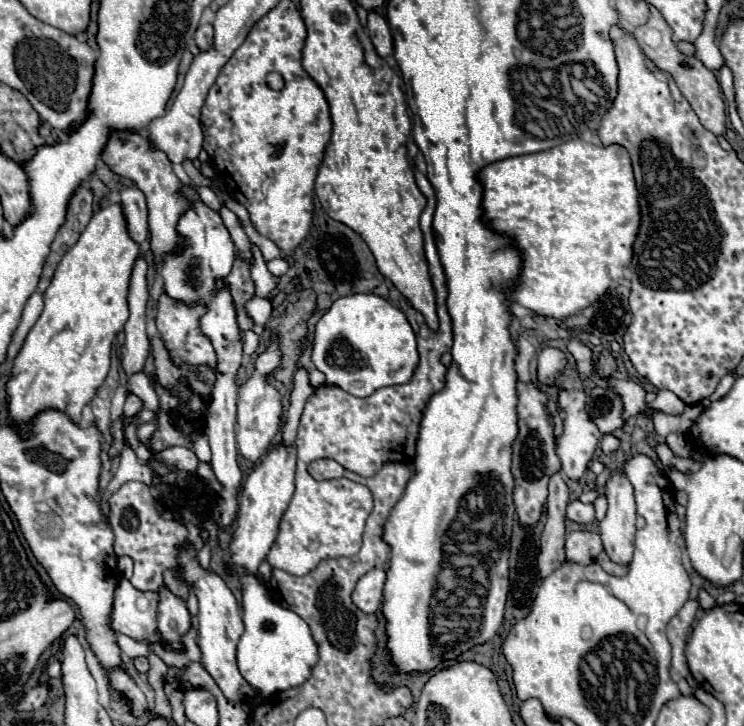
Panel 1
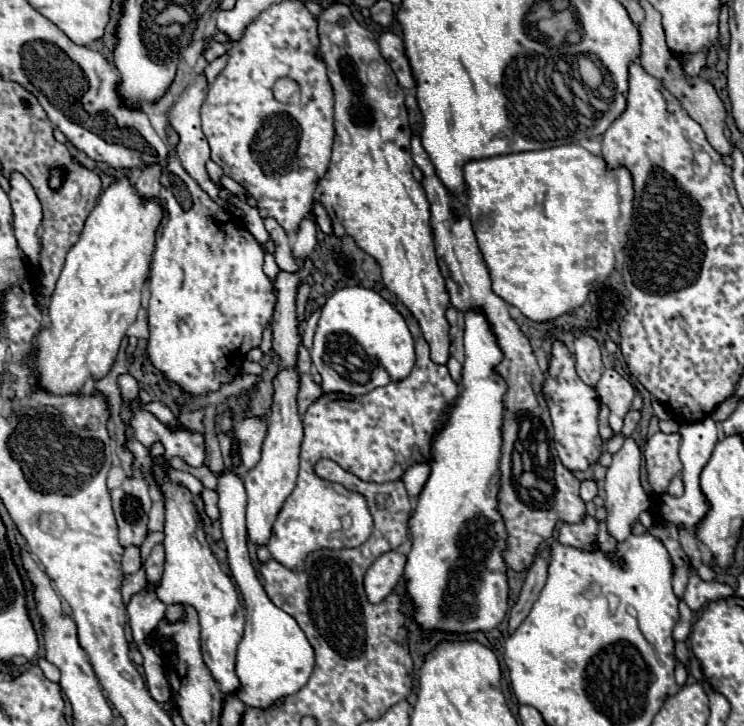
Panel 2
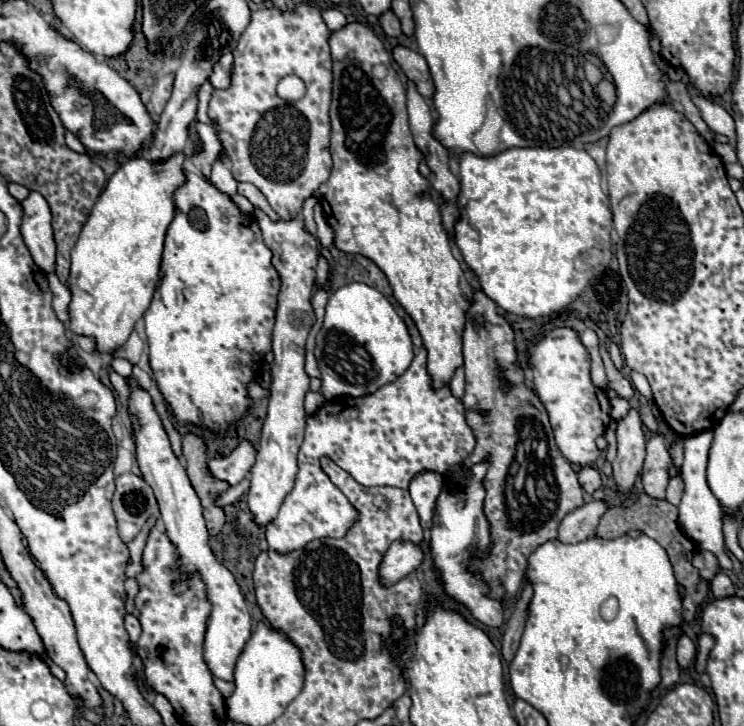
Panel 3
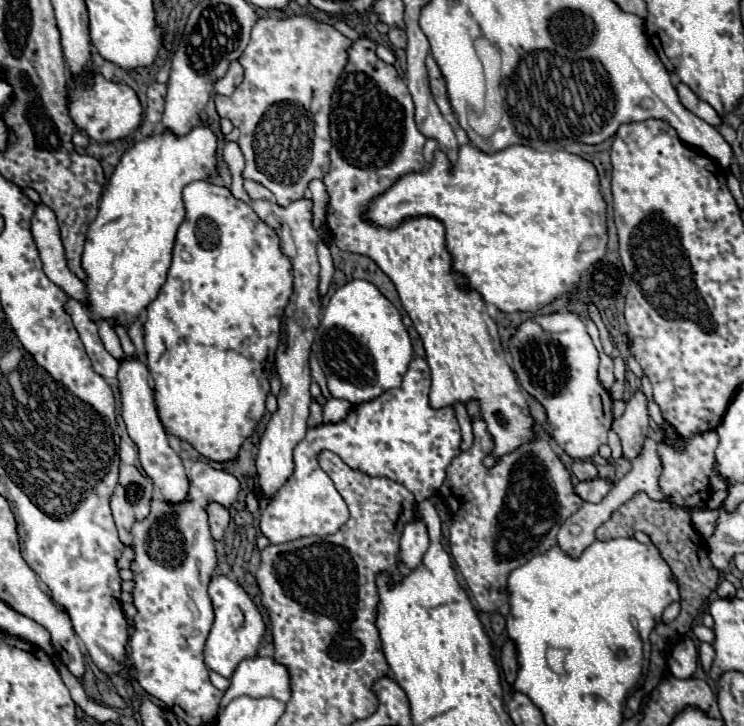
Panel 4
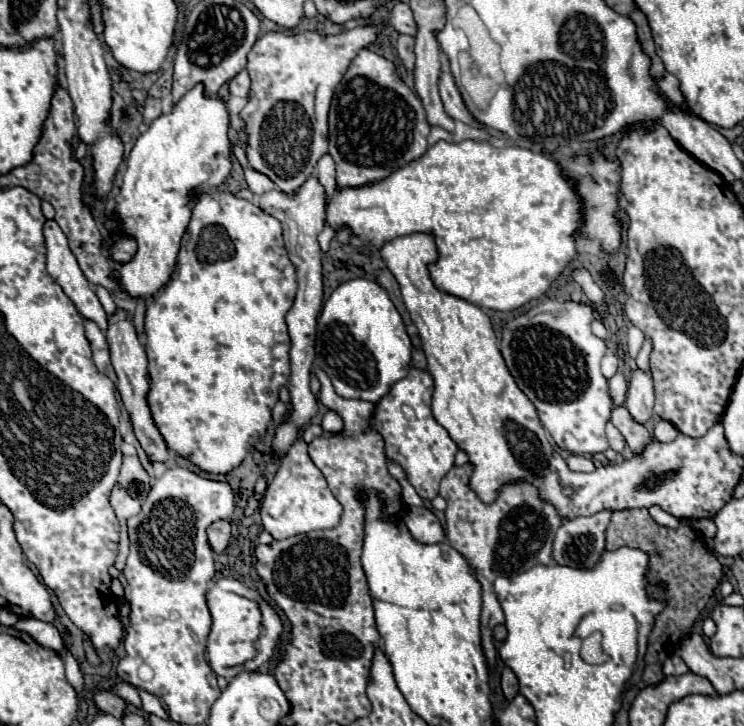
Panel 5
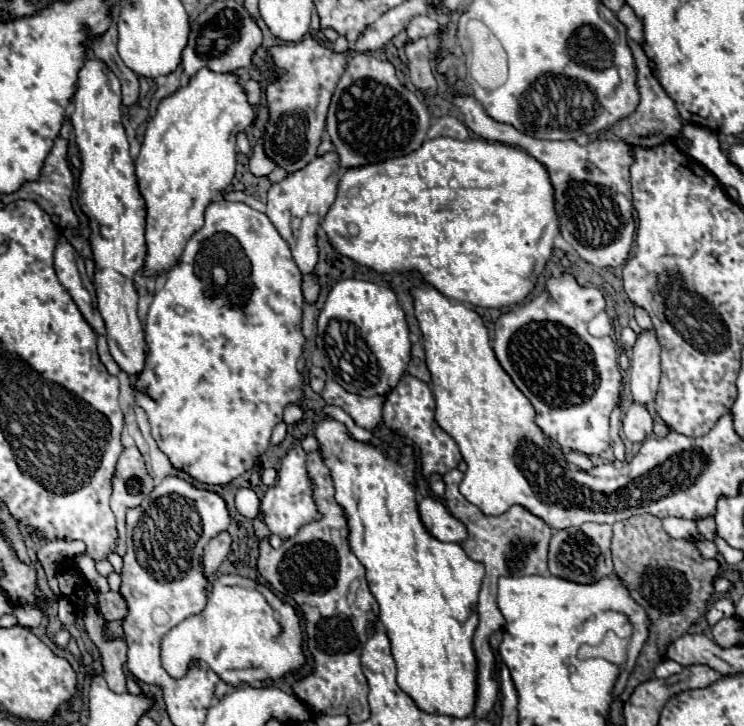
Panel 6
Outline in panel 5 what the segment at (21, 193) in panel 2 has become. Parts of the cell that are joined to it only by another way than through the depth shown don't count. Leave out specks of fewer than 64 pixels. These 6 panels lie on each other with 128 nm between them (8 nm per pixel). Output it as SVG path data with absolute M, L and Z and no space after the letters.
M46 220L44 222L44 240L46 240L46 270L48 274L62 286L62 290L66 292L66 296L74 302L74 306L78 308L78 312L84 316L84 318L90 318L98 324L98 328L102 332L106 332L108 328L108 316L98 300L98 296L94 294L92 286L88 284L88 280L84 280L84 274L80 272L80 266L76 264L76 258L72 256L70 248L68 248L68 240L64 236L64 232L60 230L60 226L54 222L54 220Z

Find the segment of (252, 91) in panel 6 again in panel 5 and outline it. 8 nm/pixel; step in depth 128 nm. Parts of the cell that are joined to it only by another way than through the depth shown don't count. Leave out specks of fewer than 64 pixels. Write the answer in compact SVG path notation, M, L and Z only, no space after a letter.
M240 70L240 72L230 80L228 88L230 88L230 94L232 94L232 96L242 96L242 98L246 98L246 96L248 96L248 88L250 88L250 76L248 76L248 72L246 72L246 70Z

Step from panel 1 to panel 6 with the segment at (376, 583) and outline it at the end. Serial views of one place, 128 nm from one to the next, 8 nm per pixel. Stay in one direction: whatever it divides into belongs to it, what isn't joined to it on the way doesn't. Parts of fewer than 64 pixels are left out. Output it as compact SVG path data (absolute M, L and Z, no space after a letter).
M428 496L418 502L418 514L430 536L440 542L460 542L464 540L464 524L456 520L440 500Z

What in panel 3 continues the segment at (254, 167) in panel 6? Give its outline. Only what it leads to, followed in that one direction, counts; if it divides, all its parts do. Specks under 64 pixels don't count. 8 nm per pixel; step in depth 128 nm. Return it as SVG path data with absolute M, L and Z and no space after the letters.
M238 184L238 194L242 194L242 196L246 196L250 202L252 202L252 206L254 208L260 208L270 220L274 220L274 222L278 222L278 216L276 216L276 212L270 208L270 204L268 204L268 200L264 200L264 194L254 186L254 184Z

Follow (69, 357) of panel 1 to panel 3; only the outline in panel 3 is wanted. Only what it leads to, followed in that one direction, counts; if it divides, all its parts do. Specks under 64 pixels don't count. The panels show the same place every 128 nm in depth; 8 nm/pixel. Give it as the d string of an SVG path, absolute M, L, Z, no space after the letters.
M184 154L172 156L164 164L152 164L144 158L130 158L124 162L118 172L108 180L104 192L94 204L76 246L72 248L72 264L68 290L72 300L68 304L70 332L80 336L90 336L96 342L98 354L116 352L134 330L134 322L142 318L152 300L152 292L160 280L160 252L164 248L164 232L174 216L174 190L184 184L182 162Z

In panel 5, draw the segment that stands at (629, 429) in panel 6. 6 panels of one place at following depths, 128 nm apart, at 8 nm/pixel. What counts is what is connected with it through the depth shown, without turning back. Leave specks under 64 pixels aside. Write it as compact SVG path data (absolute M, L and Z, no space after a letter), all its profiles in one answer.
M616 406L612 408L612 424L622 432L622 436L626 438L628 448L632 450L632 454L642 454L642 450L648 446L648 442L652 440L648 430L642 424L636 424L632 420L632 416L628 416L628 410L624 406Z

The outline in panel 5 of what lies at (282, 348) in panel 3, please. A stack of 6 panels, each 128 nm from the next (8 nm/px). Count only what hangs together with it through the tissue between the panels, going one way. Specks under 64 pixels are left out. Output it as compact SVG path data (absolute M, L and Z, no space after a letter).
M312 176L302 184L300 192L296 192L296 196L292 200L288 200L288 196L284 196L284 192L280 192L280 190L266 192L264 196L260 196L260 208L266 214L270 214L282 222L286 250L288 250L292 264L298 270L298 294L296 294L296 300L294 300L290 312L286 314L286 324L288 324L288 332L290 332L290 340L292 340L290 380L288 380L290 412L282 420L282 424L276 426L274 438L272 438L272 456L282 458L288 452L288 448L294 444L294 440L298 438L300 428L304 424L308 424L312 420L312 416L318 412L316 396L310 392L310 368L314 362L316 320L318 320L318 314L322 308L322 298L324 298L324 292L322 292L322 252L320 252L316 238L324 228L326 194L324 194L324 188L320 186L320 182Z

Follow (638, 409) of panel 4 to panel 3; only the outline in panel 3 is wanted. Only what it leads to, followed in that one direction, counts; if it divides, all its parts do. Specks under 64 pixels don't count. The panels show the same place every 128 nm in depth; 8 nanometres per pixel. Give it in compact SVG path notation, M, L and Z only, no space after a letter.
M630 408L628 416L624 420L618 420L616 438L618 438L618 456L612 462L612 476L616 482L616 492L630 496L646 454L644 450L646 438L638 410Z

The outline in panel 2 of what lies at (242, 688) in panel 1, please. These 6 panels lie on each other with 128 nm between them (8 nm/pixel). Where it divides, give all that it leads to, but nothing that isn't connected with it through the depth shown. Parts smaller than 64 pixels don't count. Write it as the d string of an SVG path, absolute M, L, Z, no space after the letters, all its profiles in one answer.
M154 462L154 476L162 482L164 504L166 504L166 526L164 526L164 550L166 550L166 564L162 580L156 588L156 596L164 604L190 604L196 608L200 618L200 648L202 658L208 670L212 672L214 680L218 682L222 694L234 694L240 688L240 680L234 672L236 660L236 646L242 640L245 627L245 611L239 592L232 580L220 570L218 560L214 558L202 528L202 520L192 504L192 494L172 484L160 466Z

